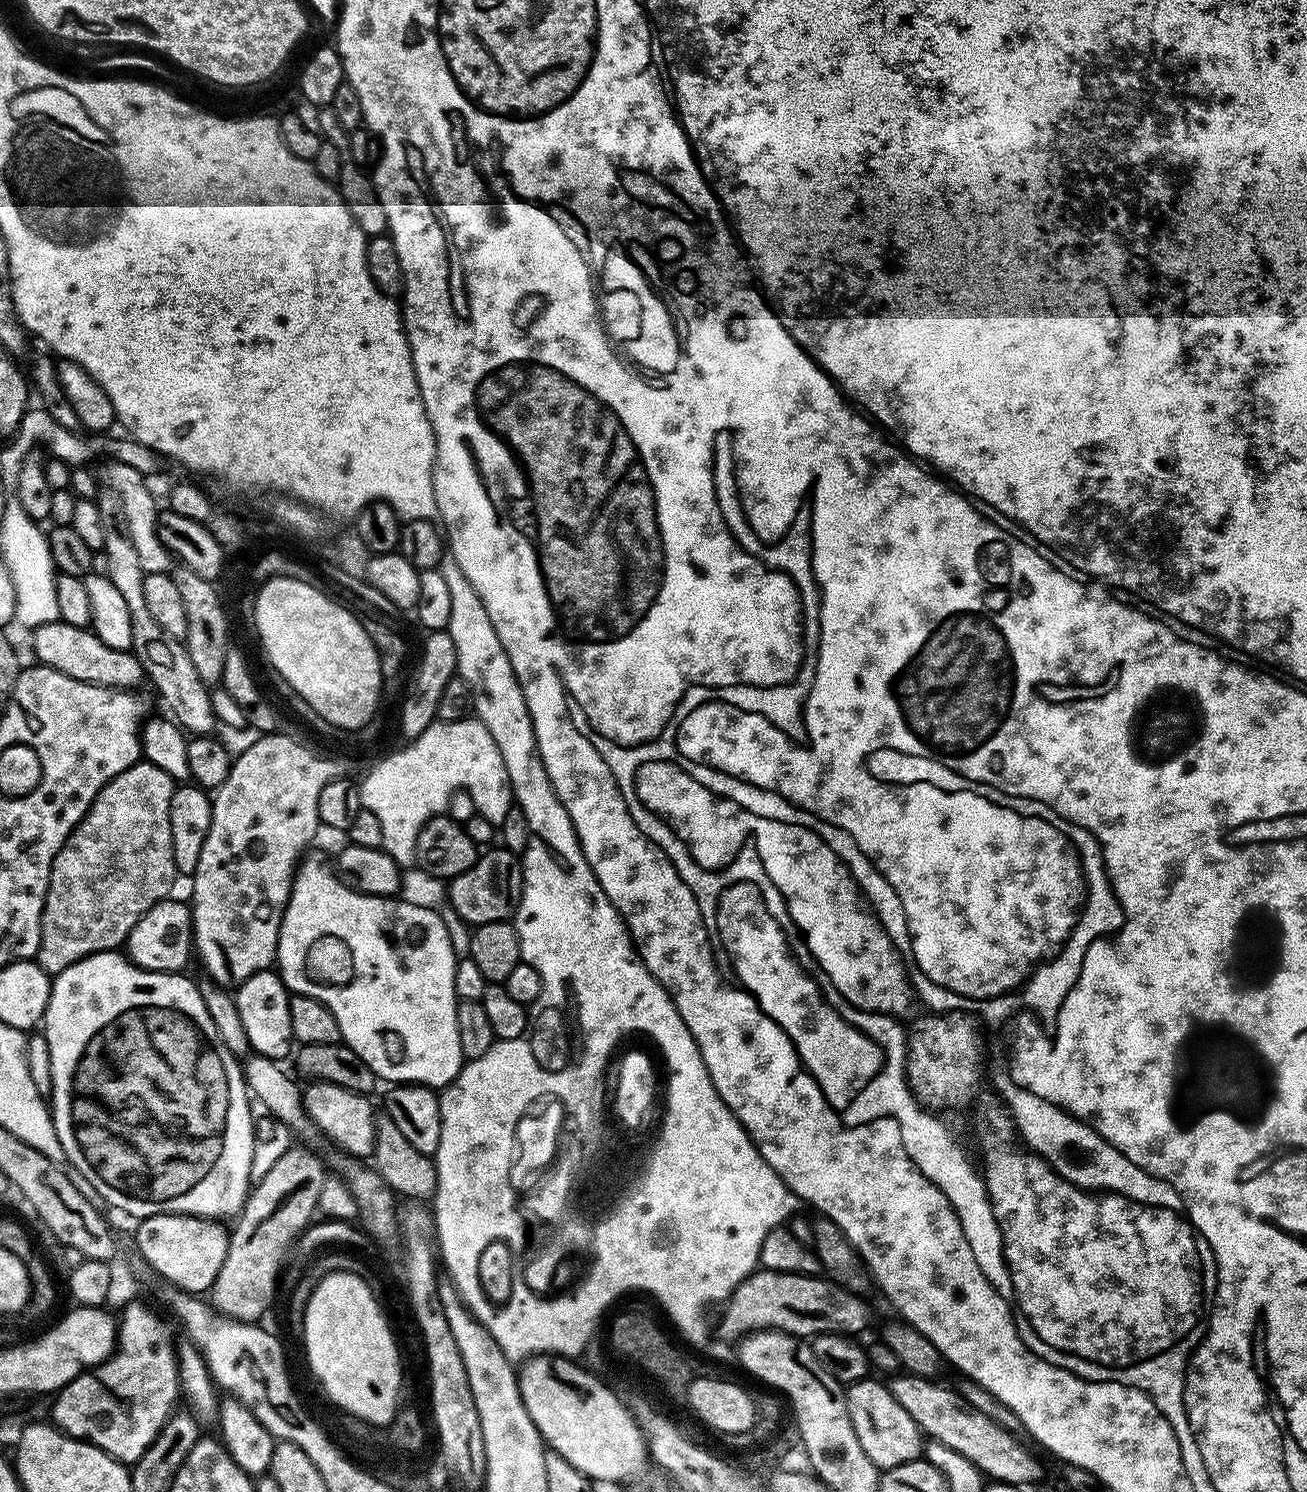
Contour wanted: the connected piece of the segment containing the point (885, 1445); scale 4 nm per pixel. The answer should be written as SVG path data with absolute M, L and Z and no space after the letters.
M865 1378L847 1385L846 1388L846 1406L850 1410L850 1422L854 1422L854 1434L858 1434L858 1442L862 1450L866 1450L866 1458L874 1462L878 1469L893 1468L902 1466L902 1462L919 1460L922 1456L922 1433L920 1427L906 1414L906 1409L894 1399L894 1394L890 1394L887 1383Z

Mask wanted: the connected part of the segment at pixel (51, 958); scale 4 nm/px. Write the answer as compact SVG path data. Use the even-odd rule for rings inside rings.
M137 762L122 774L118 774L99 792L95 802L88 808L88 813L81 820L80 825L68 835L67 842L64 843L62 850L52 863L48 893L42 910L40 945L34 959L43 972L55 974L66 970L66 966L70 966L82 958L93 956L96 952L110 952L119 949L127 941L130 930L138 922L138 918L142 918L142 914L146 914L146 910L150 910L150 906L154 906L160 900L167 900L173 895L172 883L178 880L178 873L174 866L174 850L170 842L170 798L172 797L173 787L174 781L171 776L166 774L166 770L147 762Z

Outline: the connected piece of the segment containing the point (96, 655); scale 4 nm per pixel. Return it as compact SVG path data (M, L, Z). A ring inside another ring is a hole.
M44 624L35 629L36 656L41 665L58 670L70 678L87 684L101 684L107 688L139 689L142 673L138 658L131 651L123 652L106 646L96 633L88 628L75 628L69 624Z

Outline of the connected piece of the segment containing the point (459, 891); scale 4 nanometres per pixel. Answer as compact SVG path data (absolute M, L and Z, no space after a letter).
M492 846L485 852L488 852L485 856L484 853L477 855L470 870L458 874L446 884L448 900L452 903L453 910L468 926L511 921L515 917L516 907L520 905L520 895L524 889L524 874L517 853L510 852L503 846Z

